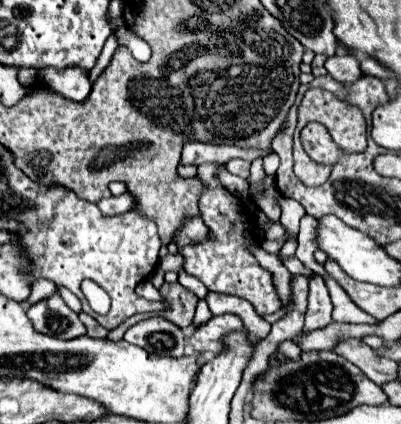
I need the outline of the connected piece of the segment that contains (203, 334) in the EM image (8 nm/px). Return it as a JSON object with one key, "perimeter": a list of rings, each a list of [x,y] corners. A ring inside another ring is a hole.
{"perimeter":[[[222,314],[212,316],[206,324],[200,324],[194,328],[194,334],[190,336],[190,342],[196,352],[202,354],[218,354],[224,348],[222,334],[226,330],[244,330],[242,322],[234,314]]]}

